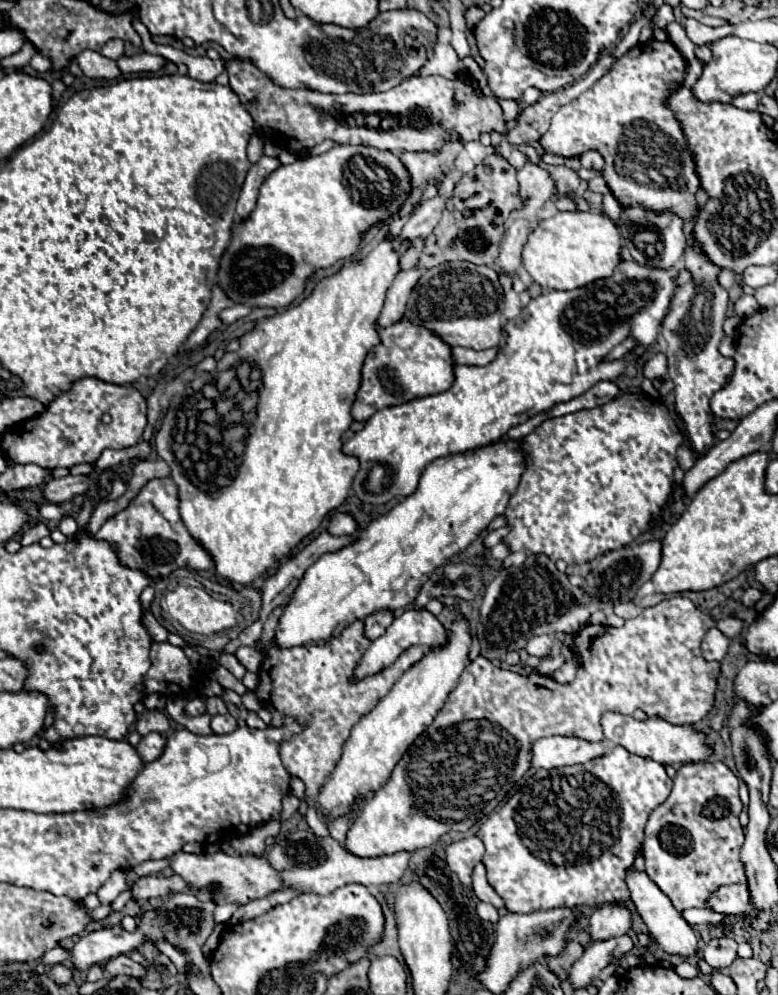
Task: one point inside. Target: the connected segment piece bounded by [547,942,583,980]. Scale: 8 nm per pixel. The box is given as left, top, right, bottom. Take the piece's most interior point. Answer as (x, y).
(561, 965)

